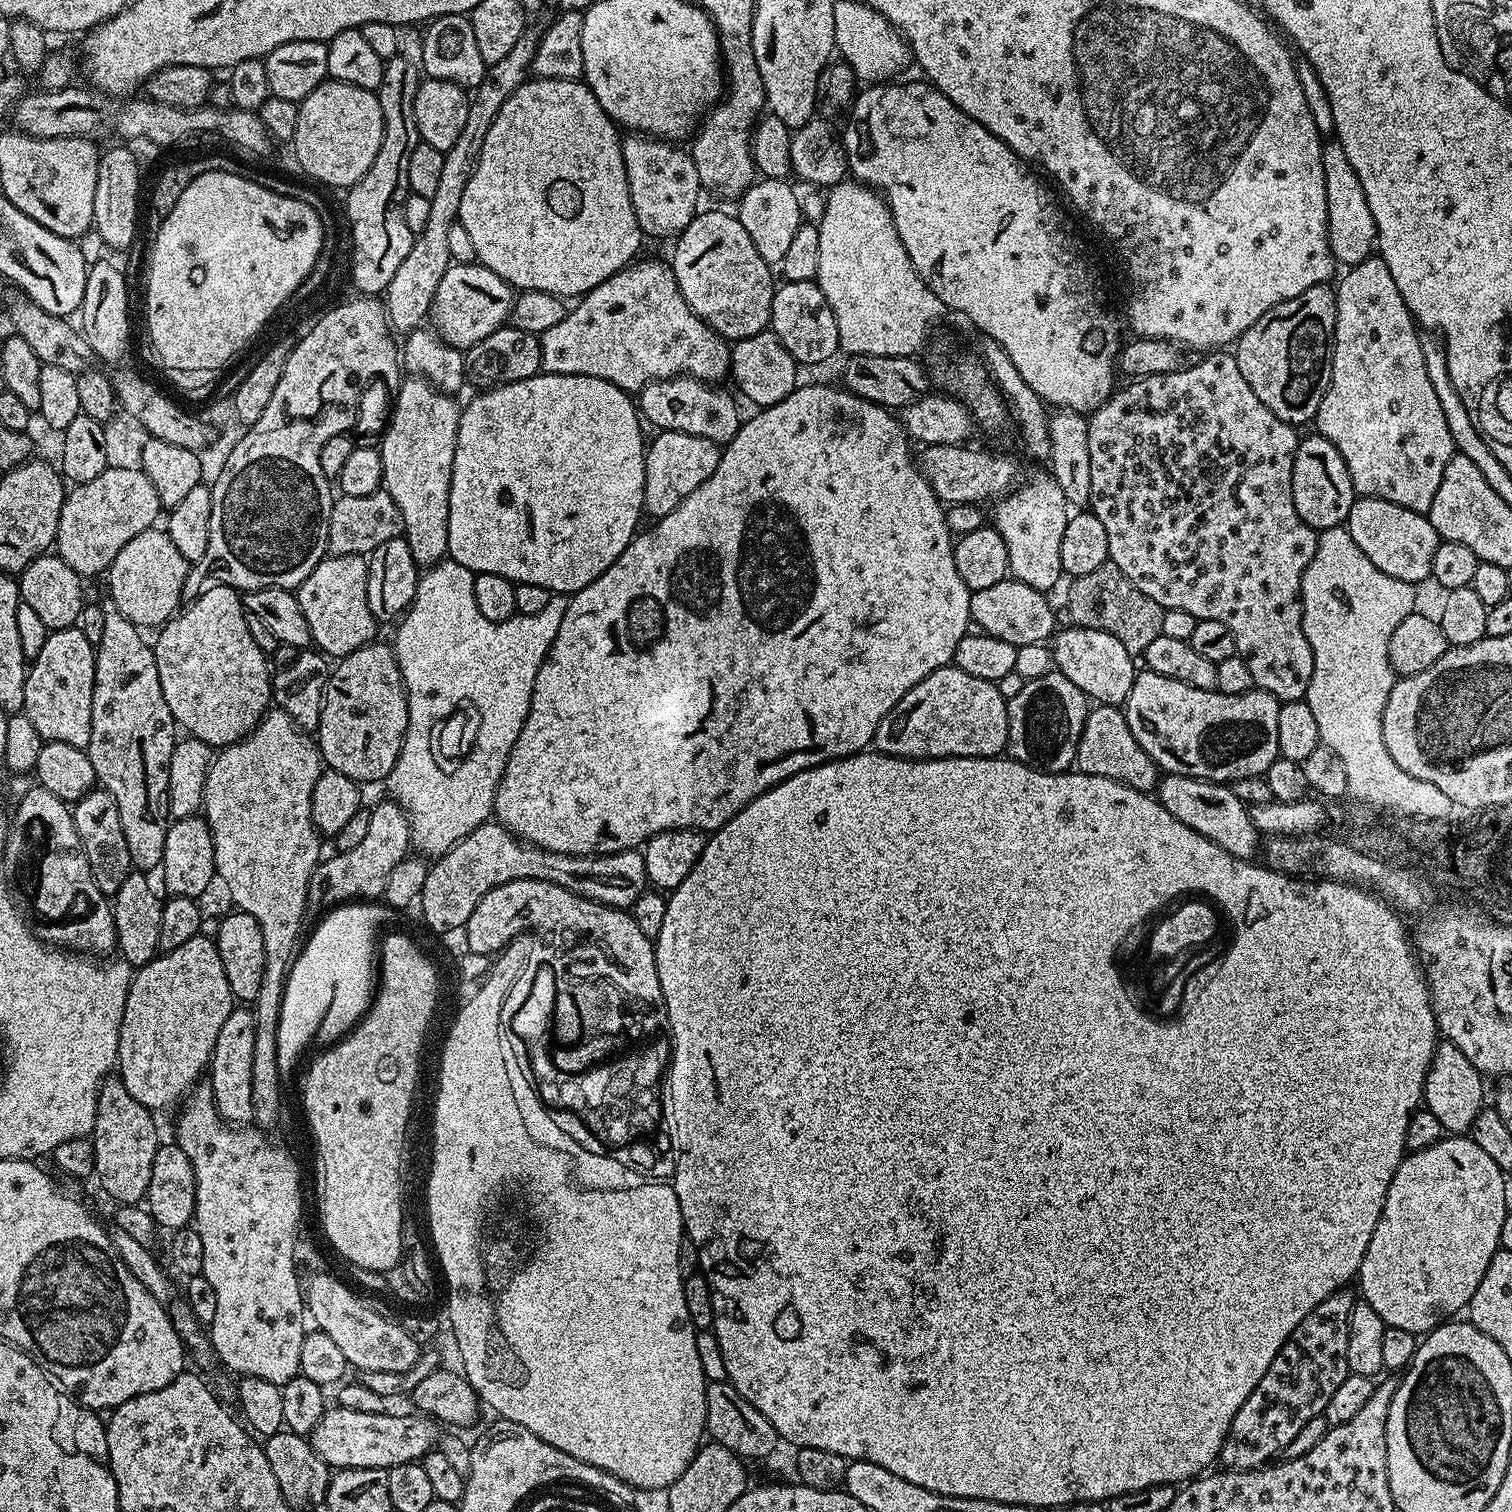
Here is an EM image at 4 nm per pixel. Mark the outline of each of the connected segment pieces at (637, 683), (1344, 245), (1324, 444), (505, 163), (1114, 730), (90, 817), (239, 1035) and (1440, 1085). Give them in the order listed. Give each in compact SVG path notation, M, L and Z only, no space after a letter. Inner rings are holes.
M804 383L795 388L782 402L769 408L761 408L755 414L757 416L752 416L749 420L747 417L741 423L738 434L734 434L729 444L723 445L718 470L714 470L714 474L710 474L710 478L706 478L706 482L702 482L702 486L698 486L694 494L682 498L682 502L678 502L678 506L674 506L670 514L659 517L653 523L656 524L653 528L645 527L637 531L626 550L618 554L616 561L602 575L594 578L590 586L571 593L566 614L562 614L562 626L558 626L558 634L538 670L538 678L534 678L532 705L522 726L522 734L518 734L514 750L510 750L510 758L498 782L492 807L495 819L521 840L567 856L594 856L606 852L630 852L639 849L654 834L675 828L698 828L705 834L711 834L726 822L730 822L730 818L734 818L734 814L741 812L751 800L758 798L763 792L768 792L775 784L781 784L786 778L807 768L817 768L827 760L841 760L844 756L865 751L875 741L882 718L890 714L896 703L915 684L922 682L922 678L926 678L934 670L949 667L958 650L958 642L962 642L962 638L969 635L972 619L970 598L973 593L958 575L958 566L954 566L954 534L948 528L946 508L914 463L913 445L899 419L884 406L867 401L843 386L831 388L828 384Z
M1329 139L1322 147L1322 174L1326 182L1326 214L1328 215L1328 241L1332 259L1337 265L1361 264L1373 255L1376 248L1376 223L1370 214L1370 202L1366 202L1366 190L1362 190L1362 178L1354 174L1346 150L1339 140Z
M1319 434L1311 435L1305 440L1303 437L1296 446L1292 471L1294 510L1298 510L1298 518L1302 518L1302 522L1311 528L1338 528L1347 521L1352 504L1358 497L1352 485L1350 470L1346 470L1346 462L1342 462L1342 454L1338 454L1334 442Z
M532 78L520 84L518 90L514 90L514 94L506 98L506 106L498 110L498 118L494 118L494 126L490 126L490 134L486 134L486 142L482 142L478 166L474 166L474 174L470 174L470 182L466 182L466 190L462 193L458 223L470 234L477 261L488 267L500 279L504 279L513 289L525 292L542 290L546 294L554 294L561 298L585 296L590 290L606 282L606 278L618 274L633 263L638 256L636 251L640 248L642 233L638 226L638 218L634 218L634 202L630 202L630 186L626 182L626 166L622 162L620 149L621 139L617 125L608 117L606 110L602 110L598 98L594 98L588 85L580 80Z
M1096 704L1089 711L1076 751L1075 771L1122 782L1139 792L1151 793L1159 785L1161 769L1142 750L1138 738L1130 734L1123 711L1115 704Z
M103 790L87 792L81 800L71 805L74 826L78 830L78 838L84 847L84 853L90 866L90 874L105 896L115 896L118 886L126 882L129 872L133 871L130 851L126 846L126 837L122 832L121 819L118 816L118 806L115 798Z
M233 1007L230 1018L214 1042L212 1062L206 1072L207 1083L212 1086L212 1097L218 1114L233 1126L248 1126L256 1119L254 1114L254 1014L251 1007Z
M1447 1042L1437 1043L1436 1053L1430 1062L1430 1070L1424 1083L1423 1107L1428 1108L1430 1114L1437 1116L1445 1133L1467 1133L1474 1118L1478 1118L1481 1108L1485 1107L1484 1083L1485 1077L1470 1062L1470 1058L1466 1058L1466 1054L1458 1050L1458 1046Z

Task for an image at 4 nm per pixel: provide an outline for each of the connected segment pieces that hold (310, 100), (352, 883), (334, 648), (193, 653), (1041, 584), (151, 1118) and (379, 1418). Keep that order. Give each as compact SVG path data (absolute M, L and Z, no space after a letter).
M329 78L299 101L298 126L290 148L296 151L296 160L306 175L332 188L347 190L364 177L366 170L370 170L378 146L382 146L383 133L379 95Z
M384 798L377 808L370 811L370 826L362 842L354 850L336 852L332 857L321 859L308 883L308 902L314 909L329 910L349 902L372 902L383 897L386 878L394 871L394 866L409 855L412 835L408 819L399 804L391 798Z
M329 554L318 562L318 566L314 566L314 570L310 570L308 577L295 589L302 614L306 614L306 622L310 625L312 644L325 657L348 656L363 644L373 643L375 636L372 635L378 628L378 622L366 598L367 581L368 562L364 556Z
M214 586L206 589L197 600L185 603L182 610L177 611L167 624L159 629L160 632L154 639L154 651L156 654L156 665L158 666L158 682L162 682L162 694L166 698L166 706L170 706L170 714L175 718L177 725L181 729L184 728L189 737L194 740L206 742L213 749L219 750L228 747L230 744L243 740L261 720L264 719L269 711L272 699L272 678L273 669L268 669L269 657L262 650L258 650L258 642L254 642L254 638L250 634L250 626L248 625L248 616L244 611L244 601L241 593L237 589L230 586Z
M1051 474L1036 476L1029 484L1022 484L995 501L996 513L993 516L991 513L990 520L998 534L1002 534L1002 542L1006 542L1011 579L1048 594L1064 576L1062 534L1066 530L1070 505Z
M109 1074L100 1081L100 1091L96 1094L96 1117L90 1133L94 1146L95 1179L100 1179L104 1192L117 1205L140 1204L148 1195L150 1169L154 1166L154 1154L162 1143L162 1137L156 1133L157 1117L149 1108L142 1106L138 1098L130 1098L130 1090L121 1082L119 1075Z
M332 1406L314 1426L310 1434L312 1448L328 1464L329 1469L383 1468L411 1464L423 1460L424 1455L437 1447L437 1421L423 1415L391 1416L391 1411L380 1413Z

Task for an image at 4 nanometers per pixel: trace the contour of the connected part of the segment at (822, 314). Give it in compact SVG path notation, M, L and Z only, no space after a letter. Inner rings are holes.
M815 280L784 282L772 294L772 319L770 331L790 350L797 365L824 364L835 352L841 351L838 338L838 322L834 322L834 310L826 302L820 285Z

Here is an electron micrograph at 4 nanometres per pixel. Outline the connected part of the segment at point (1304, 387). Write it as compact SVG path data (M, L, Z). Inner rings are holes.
M1327 283L1310 286L1310 290L1302 290L1298 298L1290 298L1262 314L1250 330L1246 330L1235 341L1234 355L1238 362L1238 370L1242 370L1242 378L1258 394L1258 398L1278 418L1287 424L1301 426L1315 421L1316 411L1328 389L1332 373L1332 339L1336 329L1336 293Z

